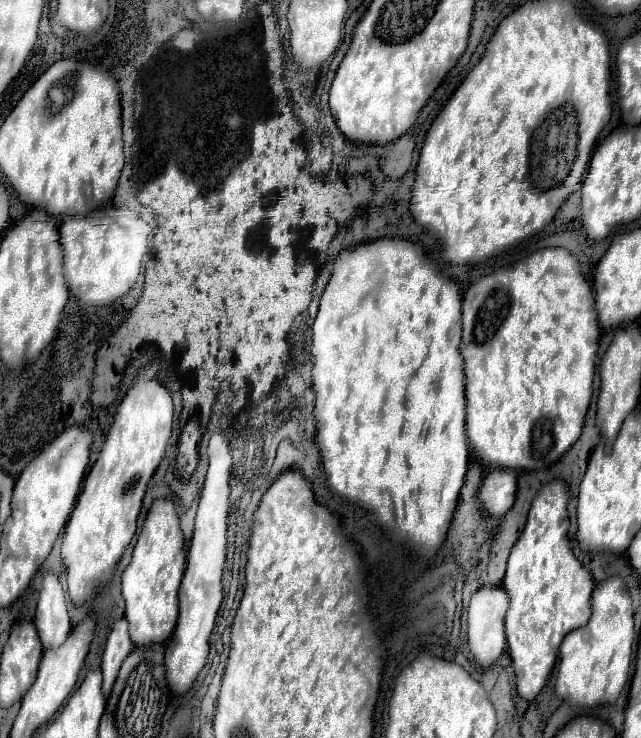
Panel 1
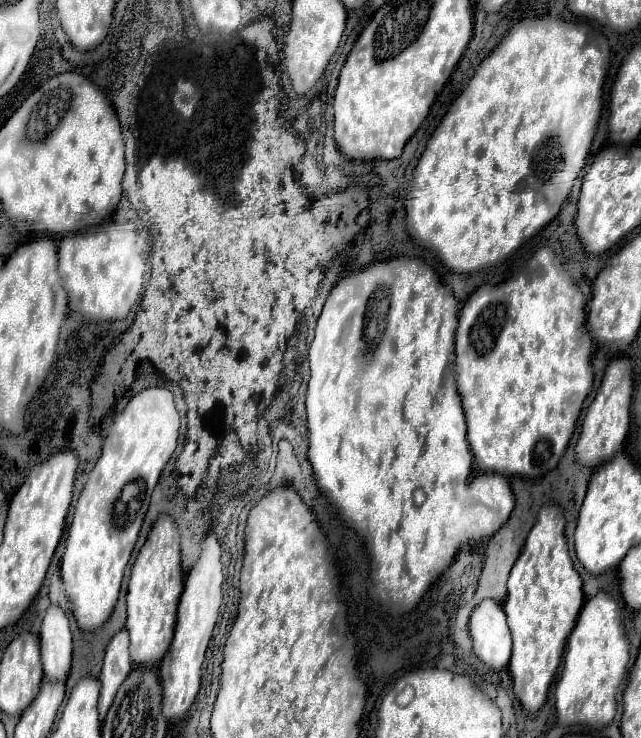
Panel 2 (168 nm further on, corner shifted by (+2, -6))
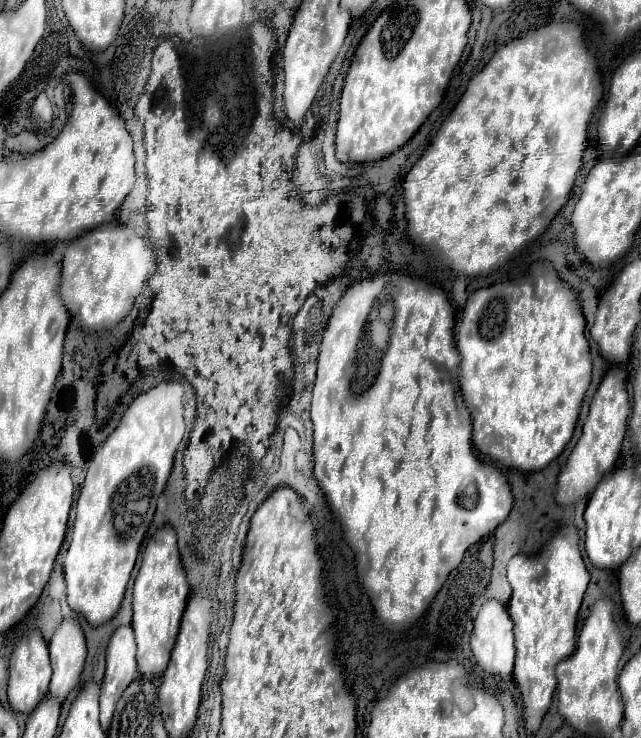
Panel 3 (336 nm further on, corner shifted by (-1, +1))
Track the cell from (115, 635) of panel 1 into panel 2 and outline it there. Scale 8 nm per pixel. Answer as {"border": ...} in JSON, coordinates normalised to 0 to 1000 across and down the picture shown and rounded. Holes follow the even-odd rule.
{"border":[[[189,852],[167,874],[167,885],[164,885],[164,896],[161,896],[161,907],[154,915],[158,923],[158,944],[154,944],[154,974],[161,977],[183,934],[189,931],[189,925],[198,920],[204,909],[204,893],[201,893],[201,858],[195,852]]]}

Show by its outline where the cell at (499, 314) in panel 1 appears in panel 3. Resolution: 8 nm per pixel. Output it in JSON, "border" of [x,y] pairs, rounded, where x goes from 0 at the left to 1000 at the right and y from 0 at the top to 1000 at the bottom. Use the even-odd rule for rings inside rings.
{"border":[[[855,354],[835,356],[825,369],[811,378],[783,381],[771,383],[761,389],[749,390],[743,396],[733,398],[724,425],[721,425],[721,436],[715,444],[715,461],[711,461],[711,472],[721,482],[718,491],[718,526],[721,526],[721,537],[727,542],[727,550],[736,561],[736,599],[743,604],[743,610],[755,618],[764,618],[771,626],[777,626],[780,631],[789,634],[805,634],[814,640],[836,640],[852,634],[861,623],[871,621],[871,615],[880,610],[880,604],[889,599],[899,572],[902,572],[902,561],[905,561],[905,547],[908,539],[920,523],[920,504],[924,504],[924,488],[920,488],[920,469],[917,461],[911,455],[911,425],[908,425],[908,415],[905,415],[905,401],[899,393],[892,393],[874,374],[871,369],[861,363]]]}

